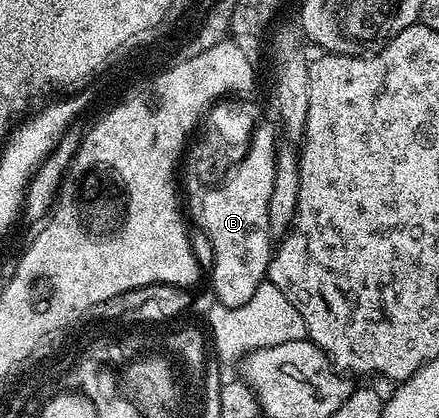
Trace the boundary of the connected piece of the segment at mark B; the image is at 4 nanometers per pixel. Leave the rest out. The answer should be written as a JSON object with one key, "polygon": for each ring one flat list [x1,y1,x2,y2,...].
{"polygon":[[264,122,257,126,252,133,250,153,247,154,244,167,233,176,233,181,224,191,217,191,216,195,204,199,202,231,208,234,208,243,212,246,212,291,216,294,215,302,226,307,246,305,246,301,254,297,254,289,265,282,268,262,274,254,274,236,268,229,278,142,278,131,273,127]]}

